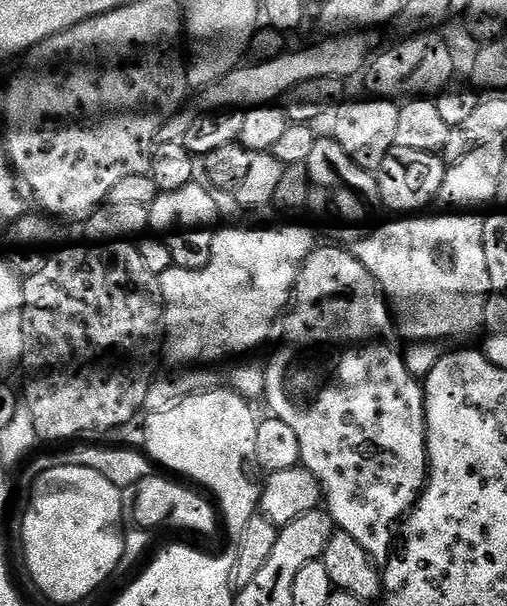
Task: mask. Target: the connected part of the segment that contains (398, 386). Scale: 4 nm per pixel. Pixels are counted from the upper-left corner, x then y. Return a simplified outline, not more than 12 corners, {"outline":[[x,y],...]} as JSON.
{"outline":[[312,250],[266,360],[336,528],[386,564],[423,384],[360,258]]}

